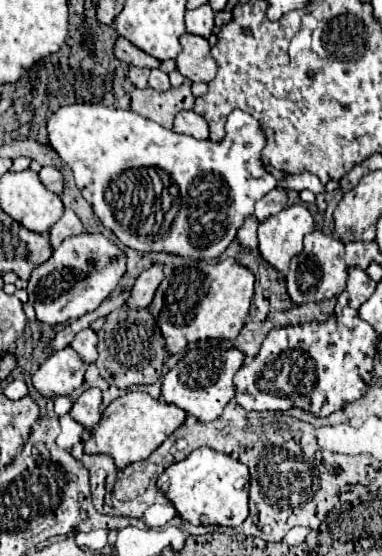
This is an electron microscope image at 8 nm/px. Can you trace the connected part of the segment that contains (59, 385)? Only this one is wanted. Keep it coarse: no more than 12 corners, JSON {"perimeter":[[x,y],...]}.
{"perimeter":[[68,346],[48,356],[32,386],[46,398],[82,386],[86,364]]}

